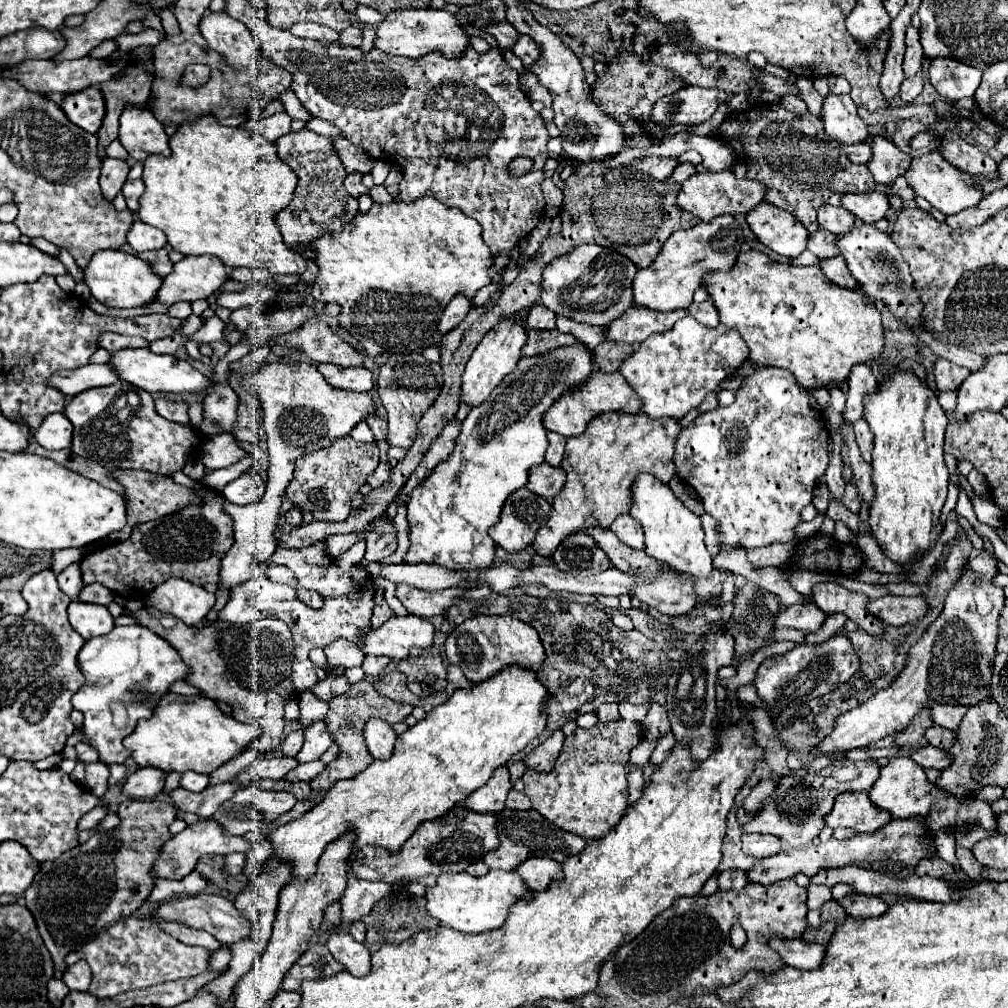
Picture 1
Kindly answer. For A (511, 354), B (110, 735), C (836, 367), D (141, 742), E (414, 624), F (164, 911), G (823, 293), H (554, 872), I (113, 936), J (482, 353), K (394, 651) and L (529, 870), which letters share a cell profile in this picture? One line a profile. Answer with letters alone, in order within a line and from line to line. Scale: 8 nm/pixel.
A J
B
C G
D
E K
F
H L
I

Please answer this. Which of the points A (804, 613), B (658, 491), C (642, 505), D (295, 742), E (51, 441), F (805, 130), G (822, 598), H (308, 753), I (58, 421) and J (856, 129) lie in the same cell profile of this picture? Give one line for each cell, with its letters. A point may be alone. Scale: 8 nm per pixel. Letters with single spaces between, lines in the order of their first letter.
A
B C
D
E I
F
G
H
J

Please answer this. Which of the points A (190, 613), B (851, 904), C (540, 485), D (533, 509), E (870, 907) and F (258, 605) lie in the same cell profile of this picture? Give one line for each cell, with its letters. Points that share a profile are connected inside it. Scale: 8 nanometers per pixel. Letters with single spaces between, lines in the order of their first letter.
A
B E
C
D
F

